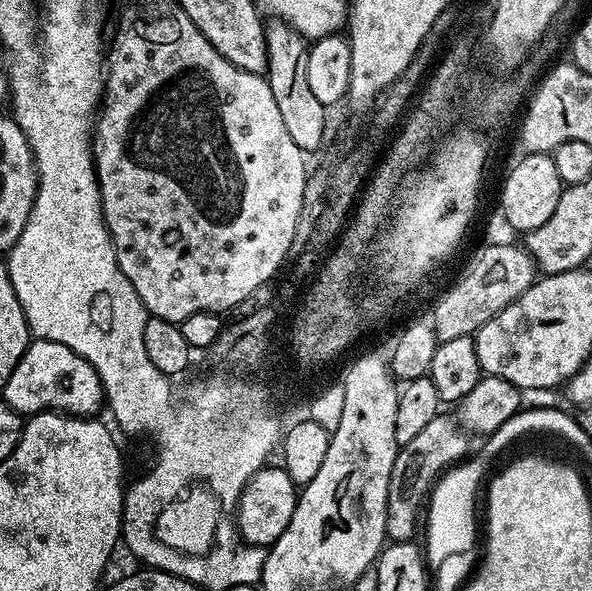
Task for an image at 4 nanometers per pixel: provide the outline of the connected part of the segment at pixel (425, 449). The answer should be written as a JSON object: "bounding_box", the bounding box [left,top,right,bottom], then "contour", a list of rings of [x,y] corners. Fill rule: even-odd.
{"bounding_box":[386,415,469,542],"contour":[[[437,415],[430,419],[430,424],[418,434],[410,443],[399,446],[394,459],[394,471],[390,471],[390,491],[386,495],[386,537],[389,542],[412,541],[415,538],[416,528],[421,528],[422,514],[426,509],[426,502],[432,492],[433,485],[452,468],[453,465],[465,460],[469,456],[469,434],[462,428],[455,416],[444,417]]]}

